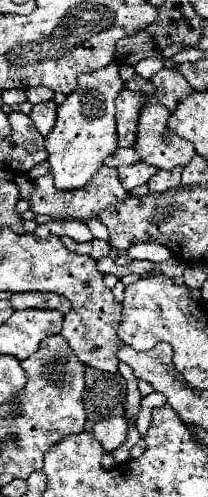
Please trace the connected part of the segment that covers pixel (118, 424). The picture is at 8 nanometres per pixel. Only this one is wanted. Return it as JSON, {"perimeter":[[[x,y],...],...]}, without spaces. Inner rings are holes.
{"perimeter":[[[124,415],[110,417],[110,419],[94,425],[94,437],[102,443],[102,447],[106,451],[114,451],[116,447],[120,447],[126,439],[126,431],[128,431],[128,423],[126,423]]]}

